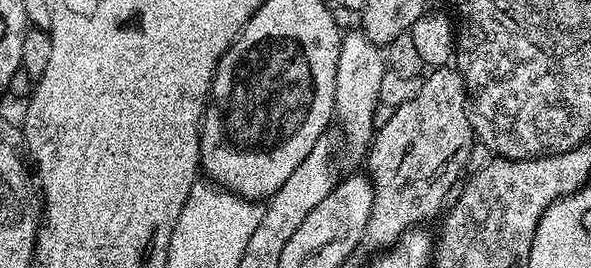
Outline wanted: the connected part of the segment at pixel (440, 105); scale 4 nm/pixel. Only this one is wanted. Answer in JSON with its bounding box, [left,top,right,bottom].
[365,67,473,250]

